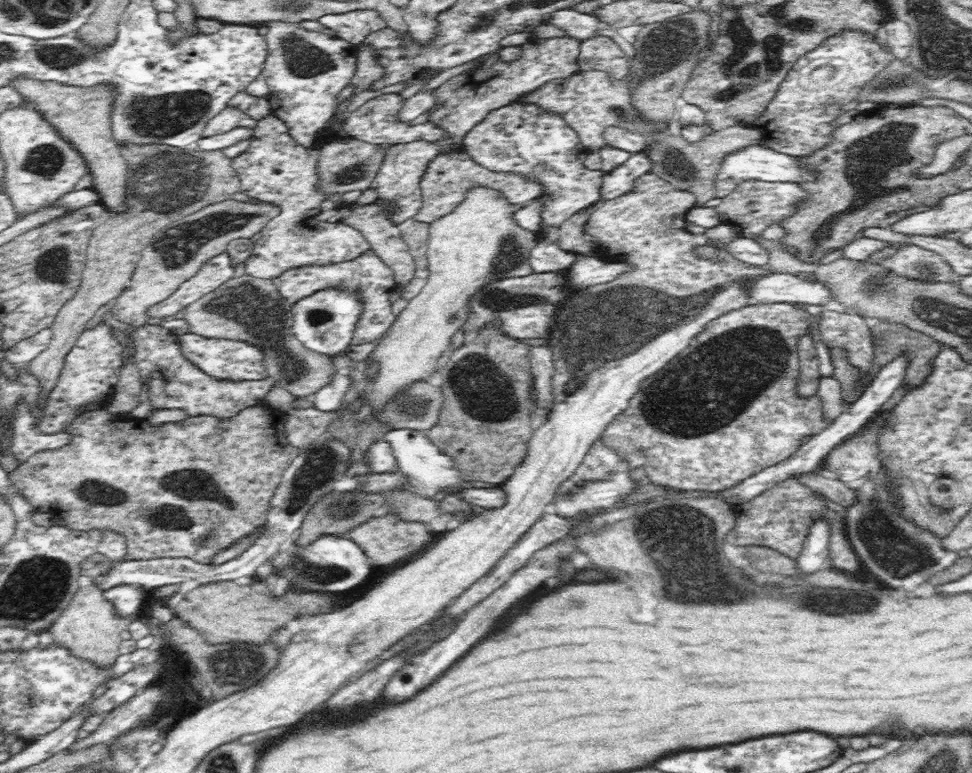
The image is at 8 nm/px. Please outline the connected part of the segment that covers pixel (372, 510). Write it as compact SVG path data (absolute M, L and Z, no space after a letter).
M330 492L324 498L320 498L320 502L314 504L314 508L308 510L308 514L302 520L302 526L298 528L298 538L294 542L296 548L306 548L310 544L314 544L318 538L322 536L338 536L338 538L348 538L350 530L356 530L356 526L368 522L370 518L376 516L384 516L386 514L386 506L384 506L384 498L380 494L372 494L372 492Z

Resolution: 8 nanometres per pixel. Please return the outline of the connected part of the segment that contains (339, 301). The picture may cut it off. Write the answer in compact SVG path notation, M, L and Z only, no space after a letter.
M324 288L306 298L300 298L290 308L294 316L294 338L314 354L328 358L344 356L344 352L354 344L356 332L360 330L360 318L364 314L360 288Z

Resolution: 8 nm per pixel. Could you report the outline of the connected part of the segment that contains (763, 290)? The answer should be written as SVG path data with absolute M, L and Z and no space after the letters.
M770 274L754 284L752 296L760 304L792 304L792 306L822 306L824 312L840 312L842 308L832 298L832 292L820 284L794 274Z

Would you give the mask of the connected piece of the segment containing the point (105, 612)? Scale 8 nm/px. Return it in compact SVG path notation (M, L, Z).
M94 584L88 588L78 588L76 598L70 602L68 610L52 624L50 632L54 636L54 644L62 650L68 650L72 658L80 662L88 662L100 672L108 672L116 666L120 654L120 632L128 628L128 620L118 618L114 614L114 606L104 598L104 592L100 592Z

